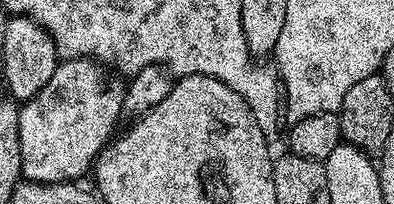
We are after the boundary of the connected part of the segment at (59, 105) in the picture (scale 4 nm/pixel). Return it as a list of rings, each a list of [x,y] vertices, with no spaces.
[[[66,59],[57,62],[56,68],[54,69],[54,77],[50,77],[50,81],[46,81],[46,85],[42,85],[42,89],[33,99],[23,100],[22,106],[20,107],[20,116],[18,117],[18,141],[20,142],[20,156],[22,157],[22,169],[20,173],[25,180],[40,183],[71,183],[73,181],[83,180],[83,175],[86,174],[87,171],[89,174],[89,172],[93,170],[97,156],[99,156],[101,151],[108,145],[109,141],[113,138],[114,132],[117,130],[117,128],[115,129],[116,122],[120,123],[122,119],[121,111],[123,109],[126,83],[125,80],[120,77],[108,79],[107,73],[109,74],[109,72],[94,59]]]

